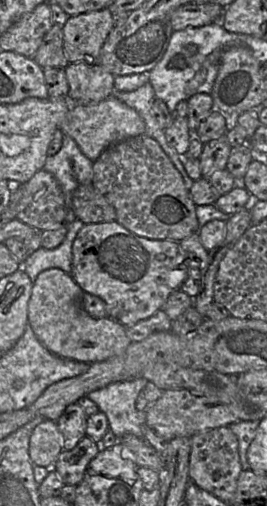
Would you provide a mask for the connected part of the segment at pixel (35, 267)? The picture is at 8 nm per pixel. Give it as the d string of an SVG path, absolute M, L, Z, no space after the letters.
M78 219L67 224L66 238L57 248L46 249L41 247L26 258L21 264L21 269L28 274L32 282L36 280L39 273L50 268L59 268L68 274L72 273L72 246L78 232L84 225Z

